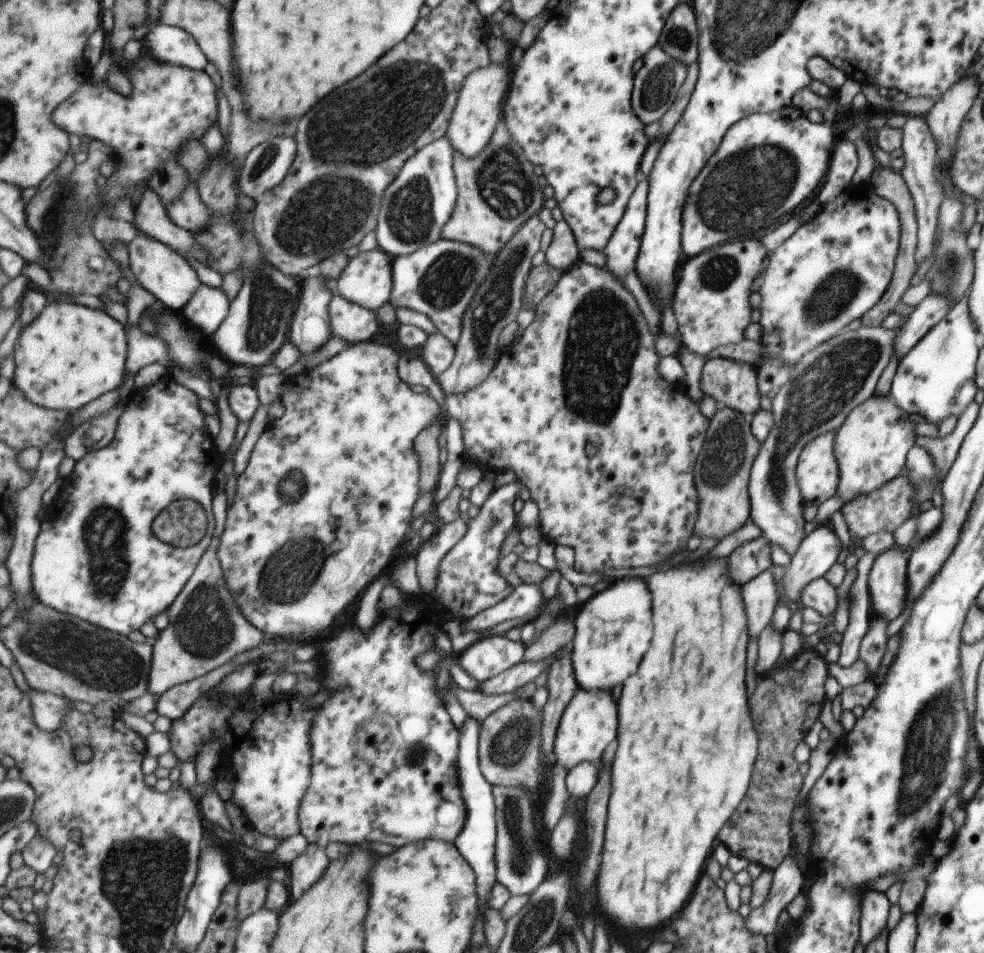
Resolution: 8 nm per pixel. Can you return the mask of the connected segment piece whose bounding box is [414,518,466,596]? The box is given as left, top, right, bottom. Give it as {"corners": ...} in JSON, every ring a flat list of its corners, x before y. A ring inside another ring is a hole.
{"corners":[[457,518,453,522,440,523,435,532,426,538,415,550,416,577,421,592,432,596,436,583,436,570,438,562,446,552,463,536,466,522]]}

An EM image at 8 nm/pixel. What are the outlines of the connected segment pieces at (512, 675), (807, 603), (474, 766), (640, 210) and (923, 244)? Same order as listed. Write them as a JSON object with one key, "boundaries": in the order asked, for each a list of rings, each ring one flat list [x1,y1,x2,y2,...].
{"boundaries":[[[551,655,536,663,517,663,506,671,500,672,490,679,481,681,476,690,485,696,512,693,513,690,523,686,523,684,534,681,539,672,543,672,545,664,548,664,550,668,552,658,553,656]],[[823,577,816,578,808,582,800,592,799,600,803,607,813,608,821,616,821,625,828,614,834,614,836,607,835,588,828,584]],[[467,717,458,730,458,760,459,784,461,797,467,808,466,822,463,832,453,842,462,856,469,862,475,872,478,900,477,904,486,902,490,888,495,884,494,844,496,837,495,803,491,787,480,773,478,767,478,732,479,724,475,719]],[[648,178,639,180,639,188,635,188,635,196,631,196,631,208,627,208,627,216,623,216,623,224,619,224,615,240,611,240,603,250,606,256,603,268,611,268,611,274,618,279,623,279,625,272,634,270,634,260,641,244,639,238,643,234,647,194]],[[908,116,903,124,901,139,901,154,904,160,902,170,899,172,914,204,916,218,916,249,914,261,916,268,929,256,932,248,933,234,938,225,938,210,944,197,942,182,935,178,936,140,922,117]]]}

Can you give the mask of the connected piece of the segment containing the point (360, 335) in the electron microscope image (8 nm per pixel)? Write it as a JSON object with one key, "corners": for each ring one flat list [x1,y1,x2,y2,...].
{"corners":[[337,291,330,304,330,315,333,318,335,334,339,334,347,345,371,340,371,336,379,330,381,325,375,311,352,303]]}

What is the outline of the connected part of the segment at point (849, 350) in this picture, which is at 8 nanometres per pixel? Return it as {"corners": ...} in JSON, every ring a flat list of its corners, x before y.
{"corners":[[859,327,832,336,817,347,807,351,798,363,789,369,788,380,780,386,778,392,770,400,770,411,774,420,771,430,767,433,750,476,750,518,759,528,761,536,771,545,782,548,791,558,798,550,805,535,803,534,803,500,794,476,797,468,798,456,802,448,827,431,837,431,846,420,846,416,865,399,875,394,877,382,892,351,895,332,891,329,879,327]]}

